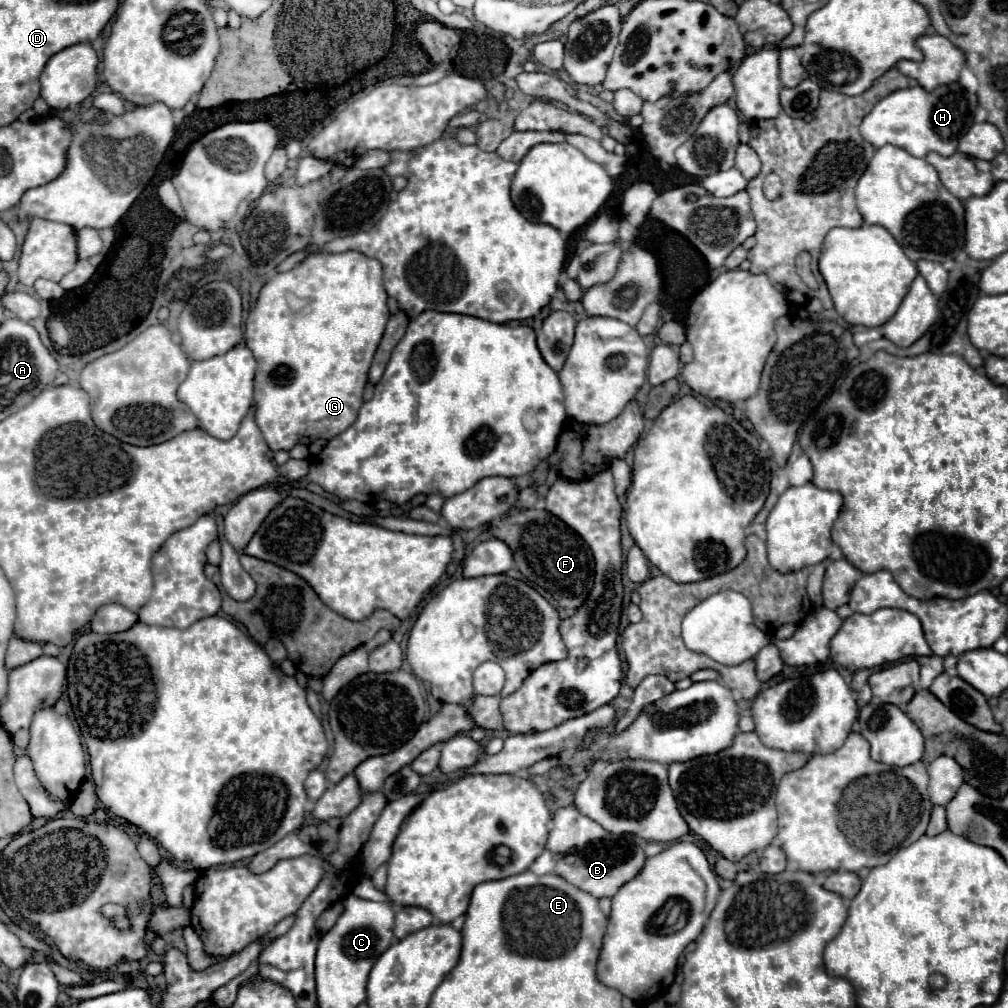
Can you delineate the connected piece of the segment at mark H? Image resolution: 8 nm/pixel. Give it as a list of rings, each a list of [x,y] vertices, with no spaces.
[[[958,82],[938,86],[932,92],[926,92],[922,86],[904,88],[880,100],[872,108],[872,112],[864,116],[860,124],[860,134],[874,148],[892,144],[908,150],[912,156],[918,156],[918,158],[924,158],[928,152],[952,156],[958,148],[960,138],[974,124],[976,108],[978,108],[976,94],[970,94]]]

